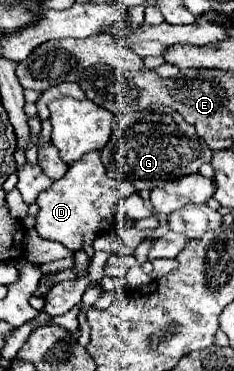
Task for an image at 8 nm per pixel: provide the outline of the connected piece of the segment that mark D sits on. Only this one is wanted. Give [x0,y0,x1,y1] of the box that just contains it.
[36,151,134,249]

